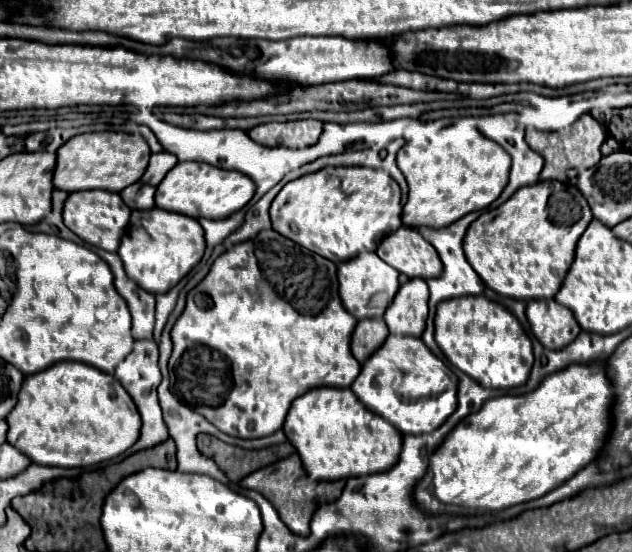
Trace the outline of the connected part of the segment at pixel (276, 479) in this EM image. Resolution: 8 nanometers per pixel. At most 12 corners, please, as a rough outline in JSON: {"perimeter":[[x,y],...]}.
{"perimeter":[[296,455],[240,487],[262,493],[284,525],[308,535],[310,517],[344,481],[310,481]]}

